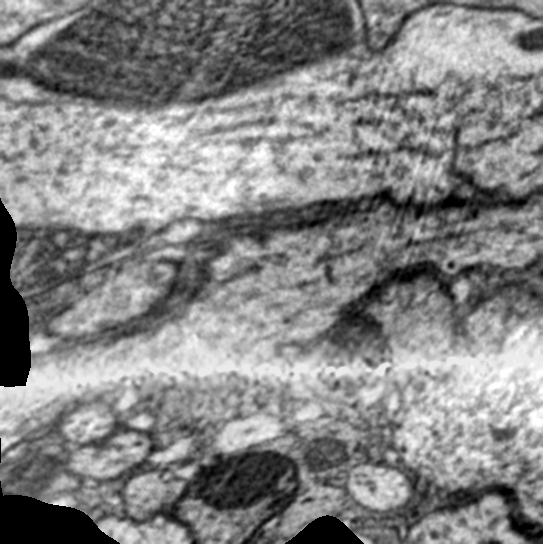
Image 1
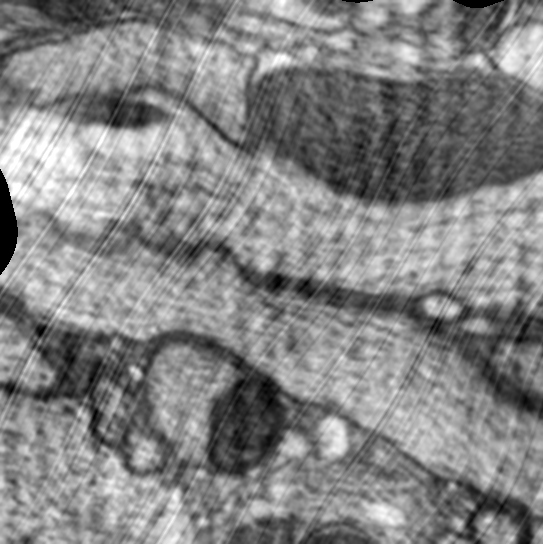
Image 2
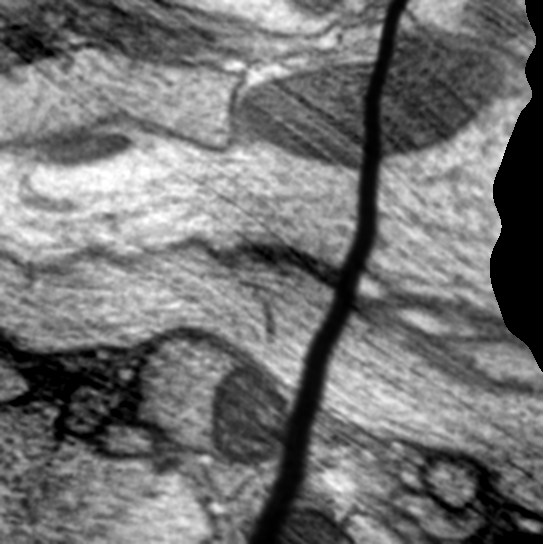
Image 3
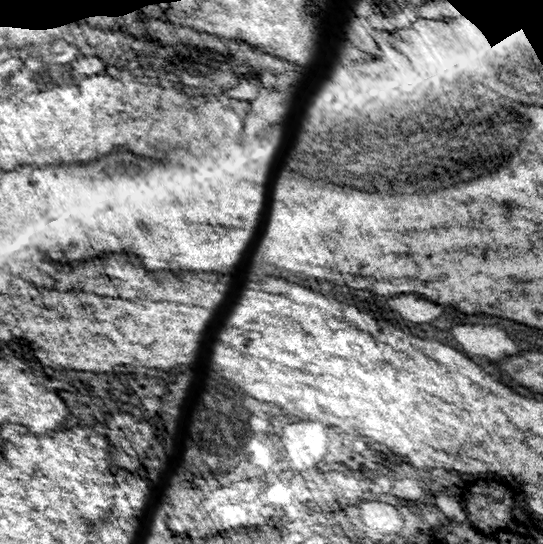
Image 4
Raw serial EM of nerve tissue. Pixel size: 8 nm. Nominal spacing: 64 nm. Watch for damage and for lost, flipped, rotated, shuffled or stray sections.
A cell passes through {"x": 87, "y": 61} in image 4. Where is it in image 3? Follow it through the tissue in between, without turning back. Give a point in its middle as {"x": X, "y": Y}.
{"x": 66, "y": 35}

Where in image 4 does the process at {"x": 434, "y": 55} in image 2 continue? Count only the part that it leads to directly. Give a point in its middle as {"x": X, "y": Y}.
{"x": 360, "y": 35}

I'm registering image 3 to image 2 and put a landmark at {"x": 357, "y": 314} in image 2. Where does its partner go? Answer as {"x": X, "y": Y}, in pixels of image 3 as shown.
{"x": 322, "y": 292}

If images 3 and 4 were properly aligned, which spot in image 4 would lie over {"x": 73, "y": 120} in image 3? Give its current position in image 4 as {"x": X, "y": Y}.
{"x": 87, "y": 143}

